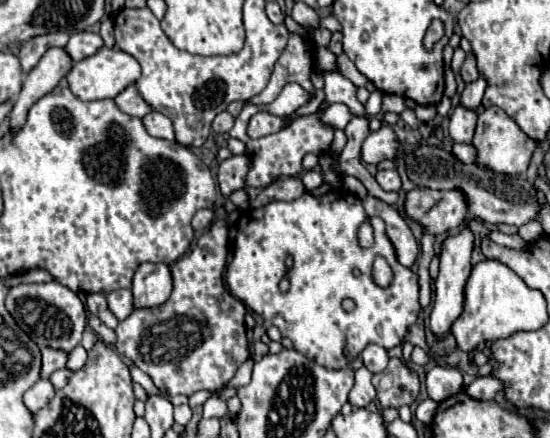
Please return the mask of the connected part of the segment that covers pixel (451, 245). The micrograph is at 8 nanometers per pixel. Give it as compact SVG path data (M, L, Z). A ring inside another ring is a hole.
M462 228L456 236L448 238L442 246L440 274L436 278L436 298L434 298L434 308L430 314L430 330L438 340L444 340L450 334L452 324L464 310L464 282L468 280L468 274L472 272L472 264L470 264L472 242L474 242L472 232L468 228Z

